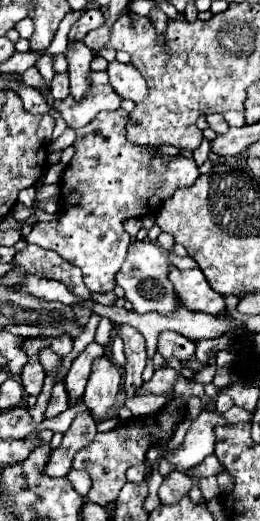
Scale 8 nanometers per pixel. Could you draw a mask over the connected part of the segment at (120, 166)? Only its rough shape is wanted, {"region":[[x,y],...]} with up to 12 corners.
{"region":[[128,112],[76,130],[58,222],[28,242],[112,292],[130,236],[200,176],[126,140]]}

